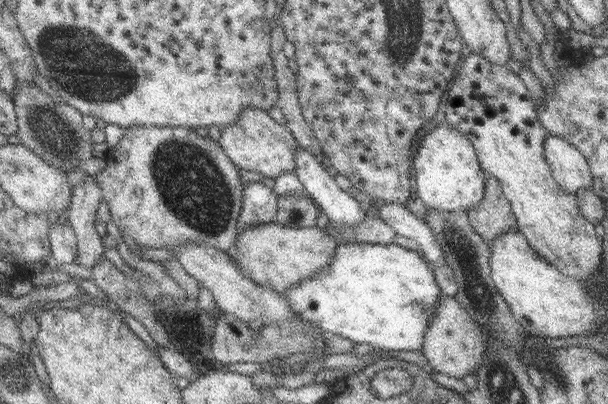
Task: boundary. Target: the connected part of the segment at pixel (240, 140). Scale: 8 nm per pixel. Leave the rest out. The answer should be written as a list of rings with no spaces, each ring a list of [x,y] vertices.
[[[246,107],[239,114],[235,123],[227,124],[222,128],[222,135],[218,143],[238,168],[256,171],[265,178],[274,179],[280,173],[295,171],[295,149],[300,146],[285,124],[275,122],[261,108],[252,107]]]

